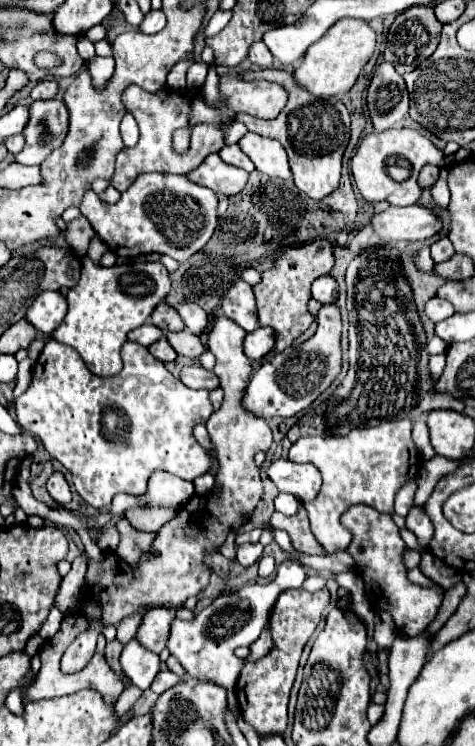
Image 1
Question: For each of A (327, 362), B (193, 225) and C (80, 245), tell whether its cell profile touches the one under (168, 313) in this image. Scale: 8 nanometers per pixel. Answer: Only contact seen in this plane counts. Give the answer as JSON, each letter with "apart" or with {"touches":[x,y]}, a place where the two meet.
{"A":"apart","B":"apart","C":"apart"}

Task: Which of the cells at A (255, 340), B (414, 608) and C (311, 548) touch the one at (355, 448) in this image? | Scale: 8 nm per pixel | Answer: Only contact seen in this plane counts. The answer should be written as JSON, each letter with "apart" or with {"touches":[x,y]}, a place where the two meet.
{"A":"apart","B":{"touches":[355,505]},"C":{"touches":[311,530]}}

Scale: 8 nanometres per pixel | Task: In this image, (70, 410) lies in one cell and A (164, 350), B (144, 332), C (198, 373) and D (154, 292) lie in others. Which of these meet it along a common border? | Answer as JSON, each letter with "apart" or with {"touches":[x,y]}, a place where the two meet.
{"A":{"touches":[155,356]},"B":{"touches":[137,342]},"C":{"touches":[192,388]},"D":{"touches":[85,363]}}

